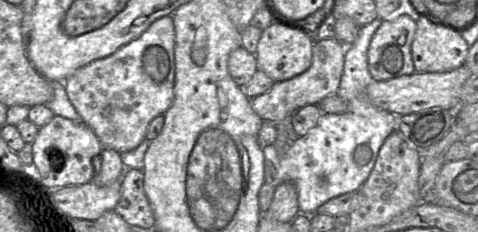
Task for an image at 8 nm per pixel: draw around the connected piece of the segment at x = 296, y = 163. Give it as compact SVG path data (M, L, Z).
M377 17L371 23L361 26L355 42L350 46L346 46L343 74L336 95L348 103L348 112L343 114L322 114L317 125L305 136L299 137L297 141L293 142L290 149L283 156L277 153L274 145L263 148L265 183L276 188L282 183L292 182L297 189L300 213L313 215L320 206L330 199L357 191L373 170L383 143L397 130L399 117L375 107L365 95L367 86L373 81L368 69L368 47L372 36L381 23L382 19Z

